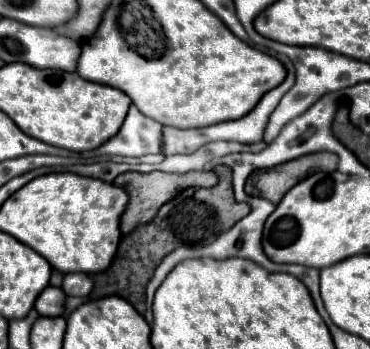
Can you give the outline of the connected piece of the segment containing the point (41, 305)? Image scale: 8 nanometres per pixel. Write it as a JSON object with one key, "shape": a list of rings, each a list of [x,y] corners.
{"shape":[[[47,287],[35,301],[35,309],[43,317],[59,317],[65,311],[65,299],[67,295],[63,293],[61,287]]]}

